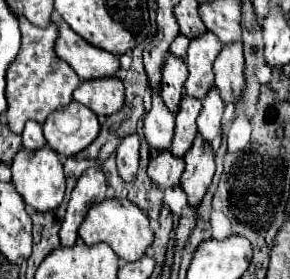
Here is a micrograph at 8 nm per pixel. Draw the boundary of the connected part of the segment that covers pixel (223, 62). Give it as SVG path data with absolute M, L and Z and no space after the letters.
M242 43L224 47L216 61L214 61L214 75L216 87L220 89L220 97L224 101L240 101L242 87L244 87L244 57L242 57Z

